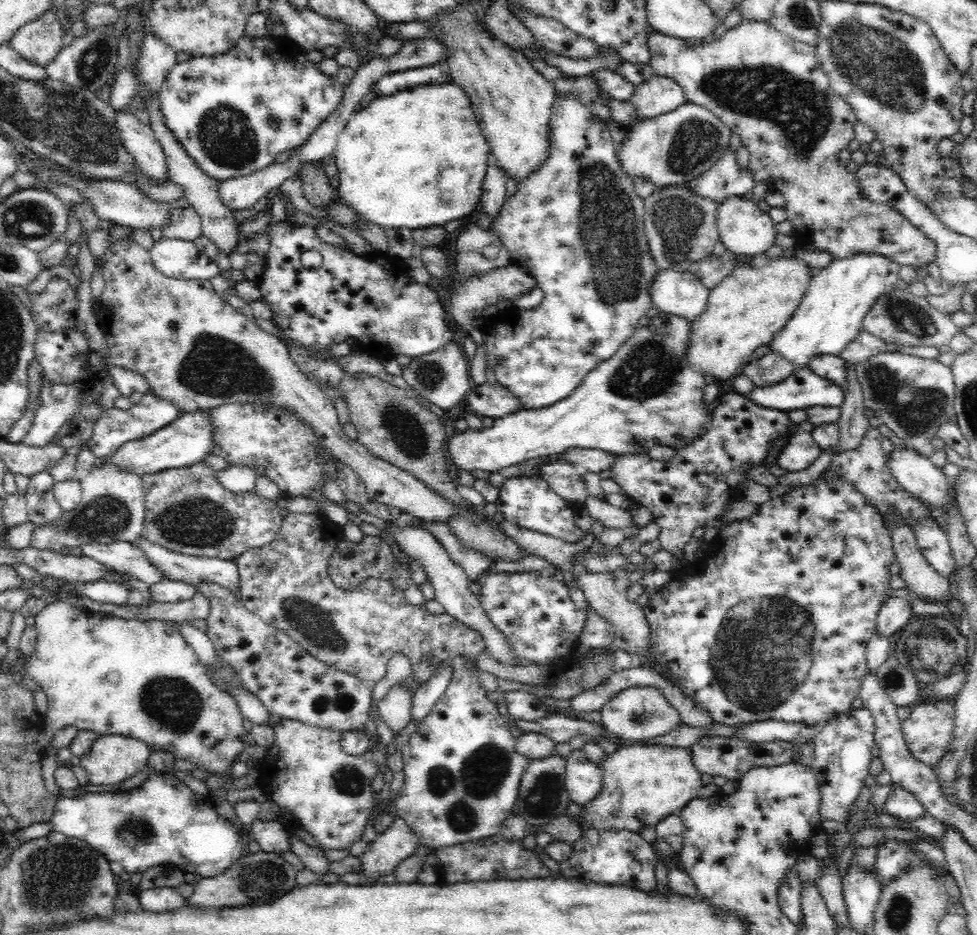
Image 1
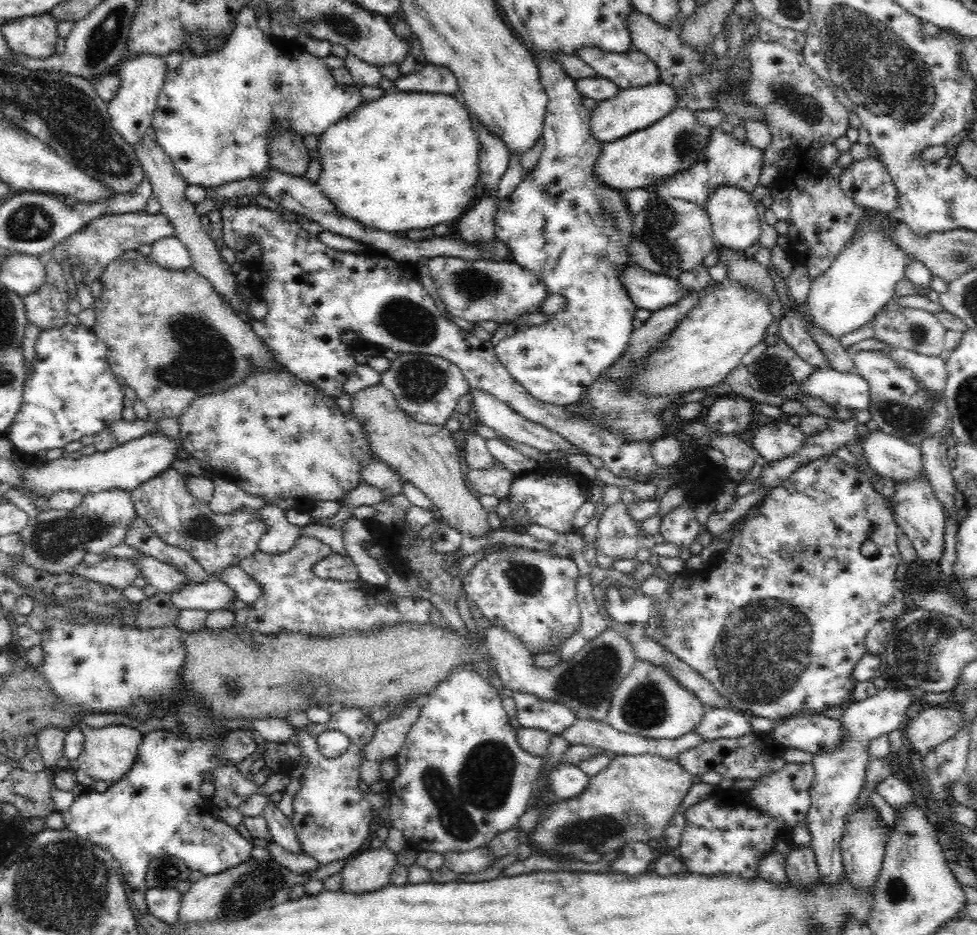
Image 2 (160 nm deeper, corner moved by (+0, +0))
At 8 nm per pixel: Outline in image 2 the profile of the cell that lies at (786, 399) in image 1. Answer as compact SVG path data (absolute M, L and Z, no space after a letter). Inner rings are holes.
M832 367L818 369L801 384L801 392L822 398L824 402L840 404L851 410L866 410L870 402L870 387L857 372L838 372Z

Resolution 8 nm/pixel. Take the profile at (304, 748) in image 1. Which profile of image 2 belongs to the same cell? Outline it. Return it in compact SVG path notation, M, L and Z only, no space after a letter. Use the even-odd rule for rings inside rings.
M340 708L332 711L329 720L323 724L310 723L306 727L295 728L291 742L302 747L302 754L308 758L308 776L302 780L300 792L294 796L290 825L296 831L300 849L306 856L317 861L318 866L354 856L370 836L371 804L358 790L360 762L364 746L370 742L376 724L368 717L368 712L359 708ZM339 730L350 739L346 752L338 758L326 758L318 750L317 738L320 732Z

